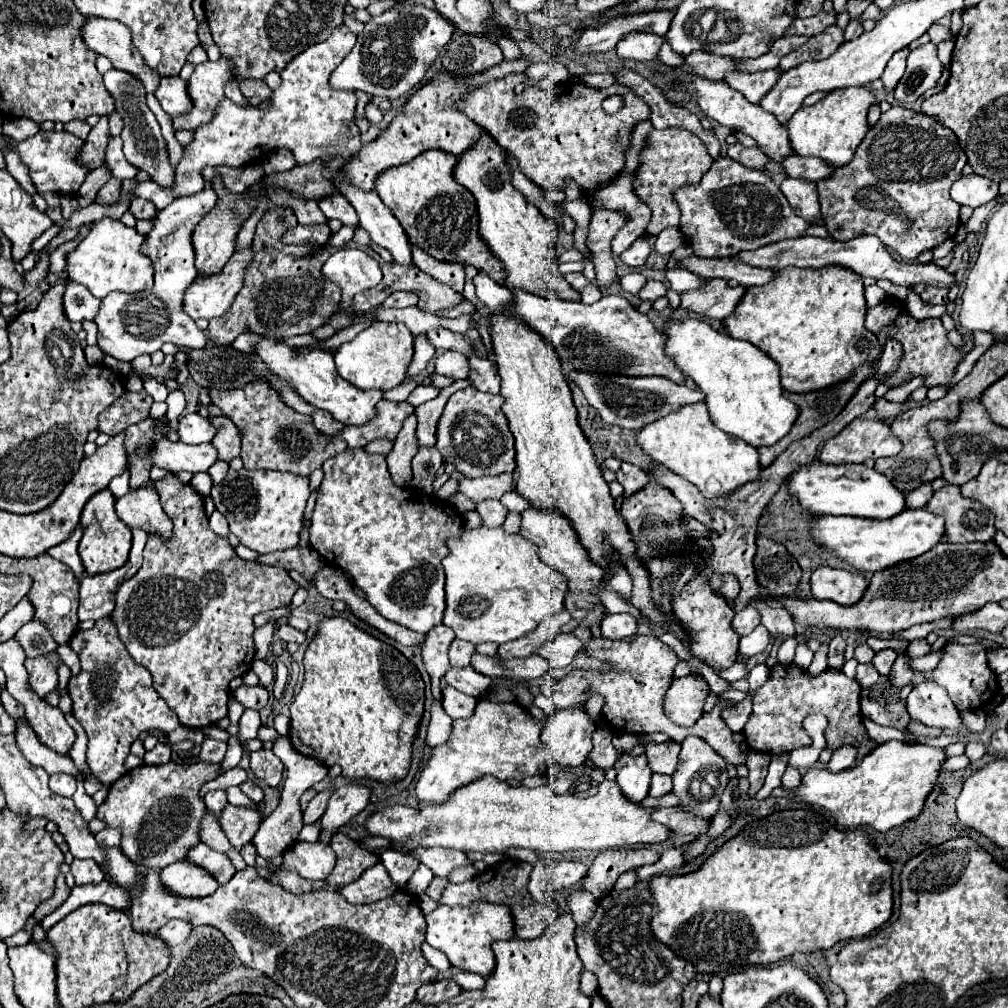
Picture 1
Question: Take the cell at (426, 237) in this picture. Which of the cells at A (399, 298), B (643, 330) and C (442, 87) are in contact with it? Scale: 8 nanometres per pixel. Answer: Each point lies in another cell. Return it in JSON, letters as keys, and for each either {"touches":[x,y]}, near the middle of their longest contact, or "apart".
{"A":"apart","B":{"touches":[491,278]},"C":{"touches":[413,158]}}

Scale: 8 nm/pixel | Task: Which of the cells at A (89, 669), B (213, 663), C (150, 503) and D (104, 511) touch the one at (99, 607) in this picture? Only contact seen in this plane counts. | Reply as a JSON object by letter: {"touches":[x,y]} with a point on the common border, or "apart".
{"A":{"touches":[102,617]},"B":{"touches":[132,575]},"C":{"touches":[139,527]},"D":{"touches":[118,567]}}

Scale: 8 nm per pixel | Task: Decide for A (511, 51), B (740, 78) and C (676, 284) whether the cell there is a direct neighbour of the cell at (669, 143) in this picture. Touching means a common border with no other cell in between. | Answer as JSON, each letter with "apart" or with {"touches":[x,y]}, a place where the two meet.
{"A":"apart","B":"apart","C":"apart"}

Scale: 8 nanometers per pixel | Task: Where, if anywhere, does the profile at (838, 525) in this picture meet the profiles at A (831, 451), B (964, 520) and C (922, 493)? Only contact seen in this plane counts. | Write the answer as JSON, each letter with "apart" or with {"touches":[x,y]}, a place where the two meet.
{"A":"apart","B":{"touches":[939,515]},"C":{"touches":[915,508]}}

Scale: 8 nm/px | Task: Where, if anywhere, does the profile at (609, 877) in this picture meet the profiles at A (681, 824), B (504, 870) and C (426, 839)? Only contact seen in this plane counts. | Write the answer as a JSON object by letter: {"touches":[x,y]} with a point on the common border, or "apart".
{"A":"apart","B":"apart","C":{"touches":[618,849]}}

